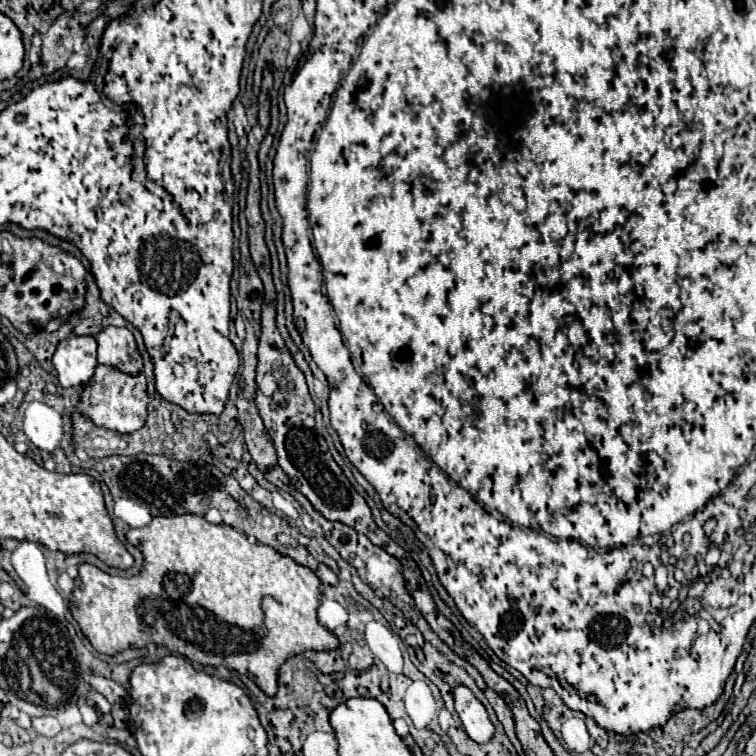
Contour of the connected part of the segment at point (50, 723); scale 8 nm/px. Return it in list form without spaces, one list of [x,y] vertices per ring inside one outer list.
[[[33,717],[33,727],[43,737],[55,737],[61,731],[61,725],[55,717]]]

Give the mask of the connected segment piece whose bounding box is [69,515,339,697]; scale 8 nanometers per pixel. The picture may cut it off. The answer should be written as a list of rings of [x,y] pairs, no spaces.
[[[199,515],[155,517],[147,527],[129,529],[127,539],[143,553],[143,571],[129,579],[111,577],[95,565],[83,563],[69,601],[75,621],[99,653],[115,655],[129,647],[145,649],[147,643],[155,643],[183,655],[191,663],[209,667],[219,667],[227,655],[243,655],[257,687],[273,697],[277,693],[277,671],[289,657],[309,649],[331,651],[339,647],[337,637],[317,621],[321,601],[319,577],[273,547],[249,543],[233,527],[213,525]]]

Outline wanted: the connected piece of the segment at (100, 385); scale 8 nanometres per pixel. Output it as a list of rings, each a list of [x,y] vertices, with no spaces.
[[[99,365],[91,383],[85,385],[81,395],[81,411],[99,427],[117,431],[117,433],[133,433],[145,425],[147,419],[147,381],[145,375],[127,375],[113,367]]]

